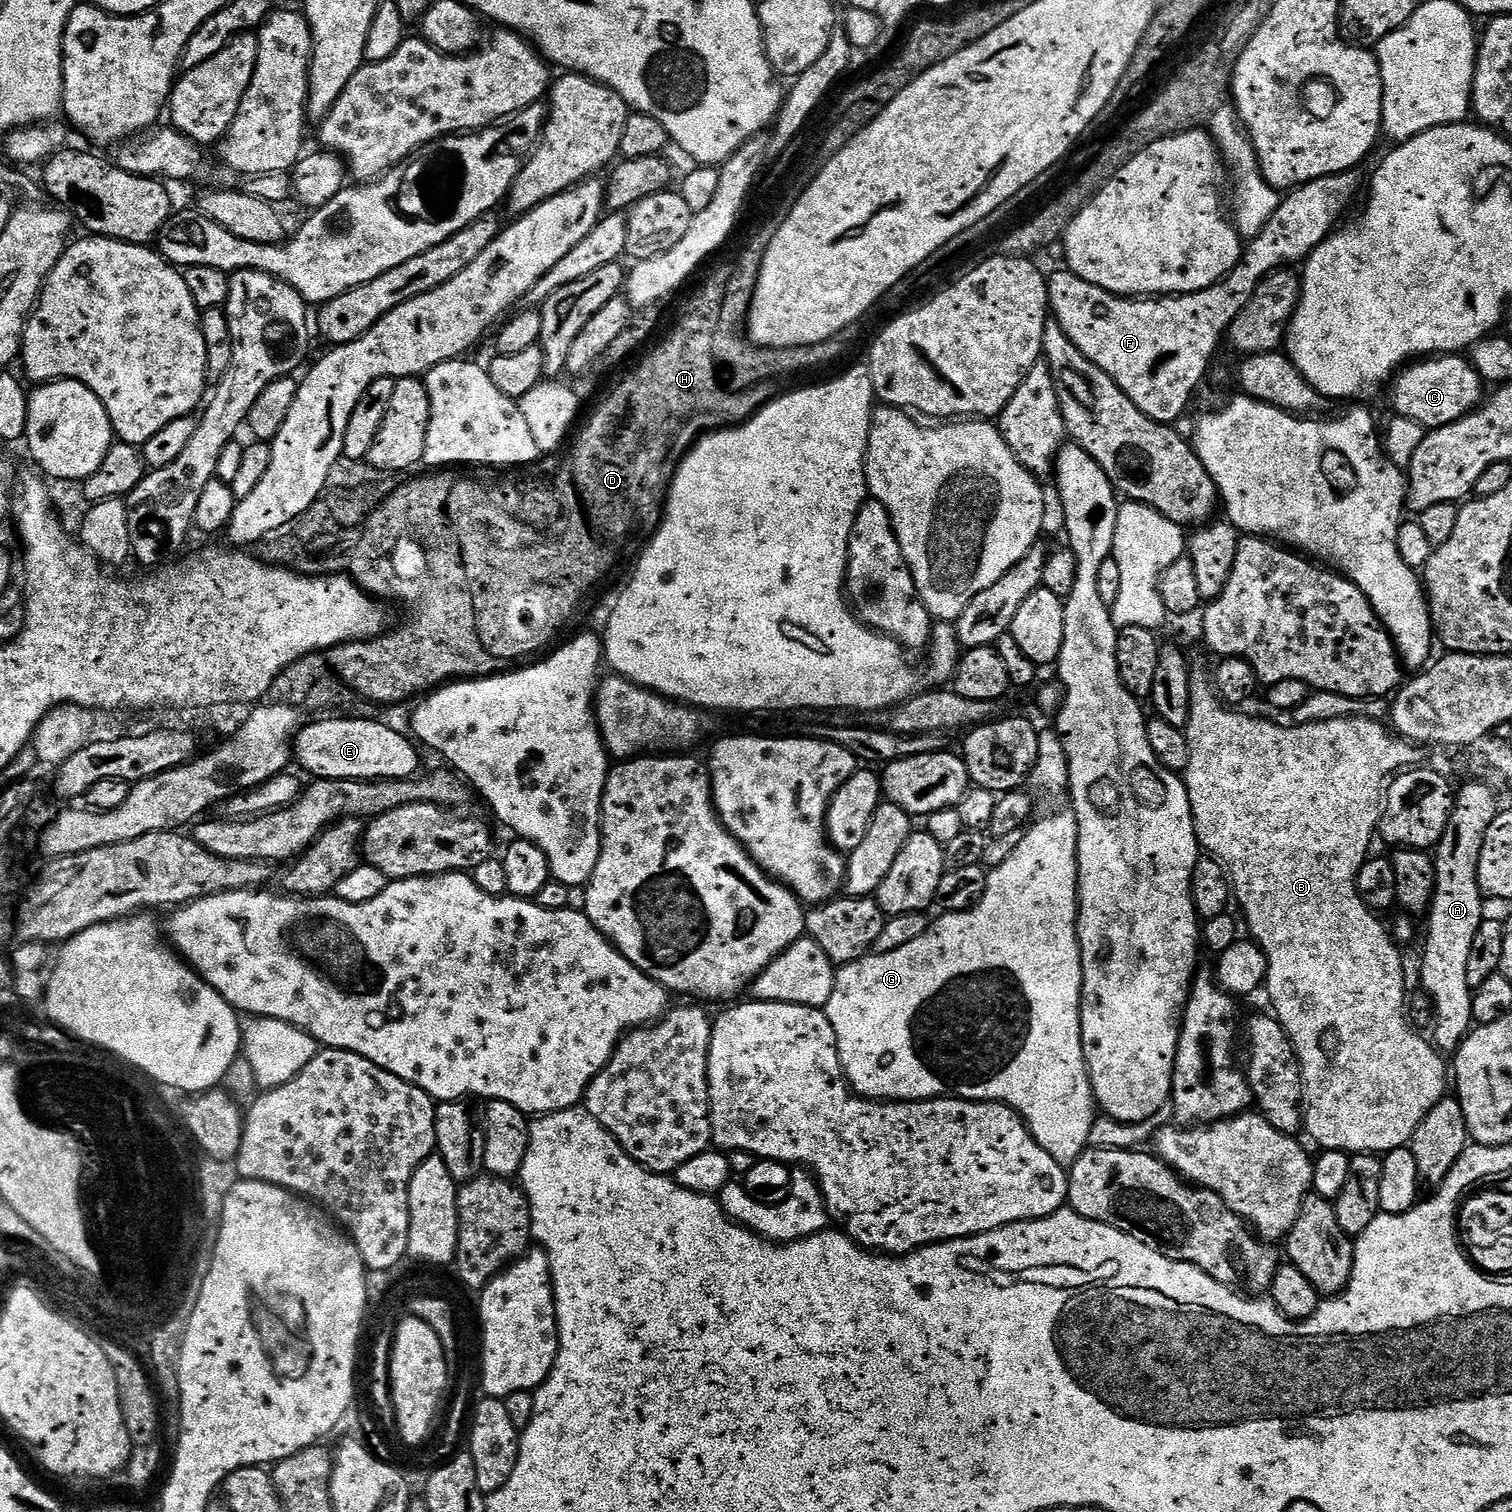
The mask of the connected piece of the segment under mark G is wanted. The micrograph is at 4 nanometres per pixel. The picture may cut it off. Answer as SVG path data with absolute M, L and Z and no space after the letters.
M1071 810L1056 812L1045 820L1038 820L1027 829L1025 837L1010 858L989 871L986 894L982 902L965 912L945 912L937 915L937 920L935 917L929 923L922 938L902 946L902 950L894 950L894 954L869 954L860 960L839 965L836 968L834 994L830 994L830 1002L822 1011L836 1035L836 1049L840 1055L840 1064L844 1067L844 1078L855 1095L885 1102L955 1098L1007 1104L1020 1115L1038 1146L1042 1146L1042 1150L1046 1150L1046 1154L1050 1154L1054 1162L1071 1166L1089 1147L1090 1126L1094 1119L1092 1083L1088 1077L1088 1064L1084 1061L1080 1033L1080 995L1084 975L1080 938L1076 935L1080 883L1080 871L1076 865L1078 826L1076 813Z

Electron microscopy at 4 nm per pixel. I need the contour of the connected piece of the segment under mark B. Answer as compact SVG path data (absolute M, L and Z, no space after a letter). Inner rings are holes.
M1198 670L1192 672L1192 685L1190 686L1190 714L1188 715L1188 723L1186 725L1186 735L1188 737L1188 745L1190 746L1190 762L1188 768L1182 773L1184 784L1188 788L1188 797L1190 798L1190 806L1192 807L1192 817L1194 818L1194 826L1196 827L1196 837L1200 840L1200 847L1207 855L1217 859L1224 865L1232 885L1235 903L1240 903L1240 908L1244 911L1244 920L1248 923L1251 939L1259 944L1261 950L1266 954L1266 962L1268 963L1268 978L1266 981L1266 993L1272 999L1271 1011L1274 1013L1275 1019L1279 1020L1284 1032L1290 1038L1292 1048L1296 1052L1296 1057L1300 1059L1300 1079L1304 1082L1304 1123L1303 1131L1309 1132L1314 1139L1321 1145L1321 1149L1327 1150L1333 1148L1339 1152L1347 1152L1349 1154L1387 1154L1395 1150L1395 1148L1403 1148L1409 1143L1414 1134L1414 1130L1418 1130L1420 1123L1426 1118L1426 1114L1430 1114L1430 1110L1434 1110L1434 1106L1438 1106L1438 1102L1444 1099L1450 1088L1450 1068L1444 1065L1445 1057L1442 1055L1439 1048L1432 1043L1427 1035L1421 1034L1417 1029L1413 1028L1406 1015L1406 991L1404 992L1404 960L1400 957L1401 945L1394 939L1393 933L1384 929L1384 924L1379 915L1364 905L1362 898L1356 889L1356 879L1358 878L1358 870L1363 866L1365 860L1369 859L1370 851L1368 847L1372 844L1372 839L1375 841L1378 836L1378 825L1380 823L1380 809L1382 807L1382 793L1385 791L1386 785L1391 781L1392 777L1397 775L1401 770L1407 770L1413 766L1419 765L1421 749L1417 747L1411 740L1404 739L1403 736L1396 735L1395 731L1389 730L1381 721L1371 720L1365 716L1347 716L1338 717L1336 720L1319 721L1317 724L1297 724L1287 728L1284 724L1271 724L1268 720L1259 720L1256 716L1247 716L1247 711L1237 710L1235 707L1229 706L1220 699L1219 695L1214 691L1213 685L1203 676Z

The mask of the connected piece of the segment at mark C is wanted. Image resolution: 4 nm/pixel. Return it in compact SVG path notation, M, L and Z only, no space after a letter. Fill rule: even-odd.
M1445 354L1421 358L1397 371L1391 381L1392 412L1410 422L1418 422L1426 430L1450 426L1463 416L1475 412L1486 396L1480 375L1463 355Z

